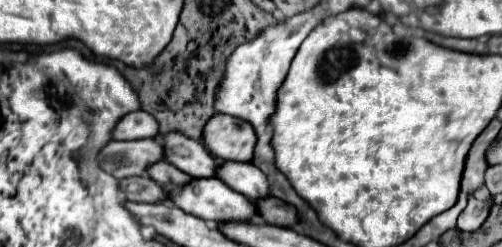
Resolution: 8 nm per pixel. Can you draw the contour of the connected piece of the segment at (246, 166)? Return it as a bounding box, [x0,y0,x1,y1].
[215,162,269,200]

